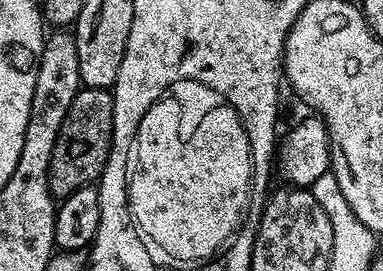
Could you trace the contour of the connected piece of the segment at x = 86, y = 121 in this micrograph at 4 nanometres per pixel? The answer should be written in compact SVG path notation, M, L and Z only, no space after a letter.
M79 89L76 99L72 99L72 107L68 107L68 115L64 115L56 147L52 147L52 163L48 167L50 194L61 199L80 191L80 187L94 185L108 163L113 138L113 92L110 89Z

